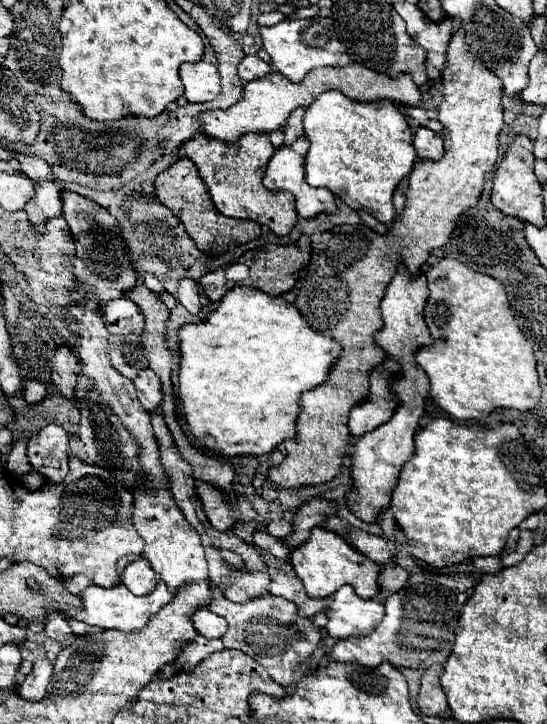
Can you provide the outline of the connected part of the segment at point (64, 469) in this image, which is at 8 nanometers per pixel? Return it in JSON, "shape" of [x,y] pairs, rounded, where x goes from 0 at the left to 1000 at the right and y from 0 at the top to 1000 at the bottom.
{"shape":[[[91,586],[51,610],[51,633],[59,646],[88,666],[110,669],[124,655],[124,599],[113,588]]]}

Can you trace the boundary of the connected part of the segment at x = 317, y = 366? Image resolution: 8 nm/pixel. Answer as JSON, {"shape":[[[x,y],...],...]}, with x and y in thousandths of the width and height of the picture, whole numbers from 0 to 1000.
{"shape":[[[431,395],[424,401],[417,401],[410,406],[410,412],[399,417],[395,428],[384,431],[377,445],[366,448],[340,448],[329,453],[329,517],[325,517],[325,552],[333,561],[333,569],[340,575],[344,591],[351,597],[351,602],[369,610],[377,619],[406,627],[406,630],[479,630],[479,627],[494,627],[505,616],[512,616],[523,608],[534,608],[541,602],[541,577],[548,572],[548,550],[556,541],[585,533],[589,528],[596,528],[607,506],[618,500],[622,489],[625,489],[625,478],[622,472],[614,472],[603,464],[581,461],[563,445],[559,439],[541,428],[537,420],[523,417],[516,409],[494,409],[472,398],[457,398],[457,395]]]}

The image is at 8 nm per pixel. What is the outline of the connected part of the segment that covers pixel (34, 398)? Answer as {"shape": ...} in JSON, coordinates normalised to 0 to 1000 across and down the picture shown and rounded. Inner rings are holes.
{"shape":[[[69,522],[48,528],[44,552],[48,552],[51,558],[69,558],[69,555],[77,555],[84,547],[88,547],[88,536],[84,536]]]}

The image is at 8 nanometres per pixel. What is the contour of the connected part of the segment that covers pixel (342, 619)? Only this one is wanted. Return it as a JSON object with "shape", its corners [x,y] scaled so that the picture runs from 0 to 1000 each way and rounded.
{"shape":[[[625,809],[614,820],[600,826],[600,862],[596,873],[607,881],[665,878],[684,870],[687,859],[698,856],[702,837],[687,829],[662,829],[647,820],[644,809]]]}

